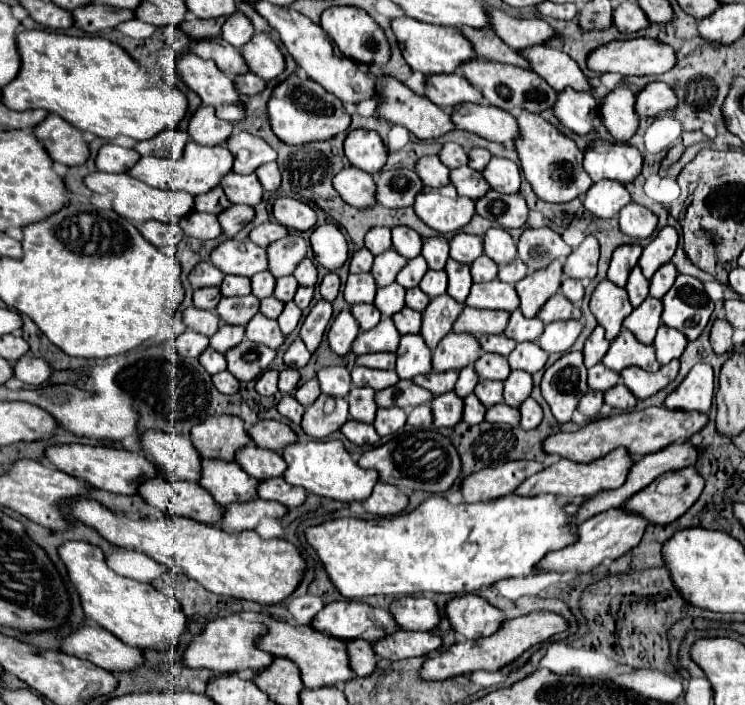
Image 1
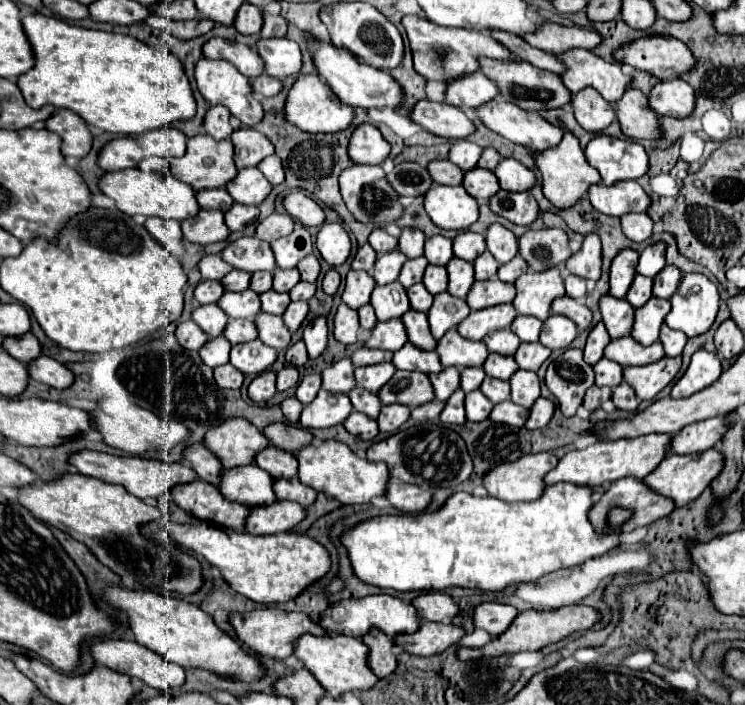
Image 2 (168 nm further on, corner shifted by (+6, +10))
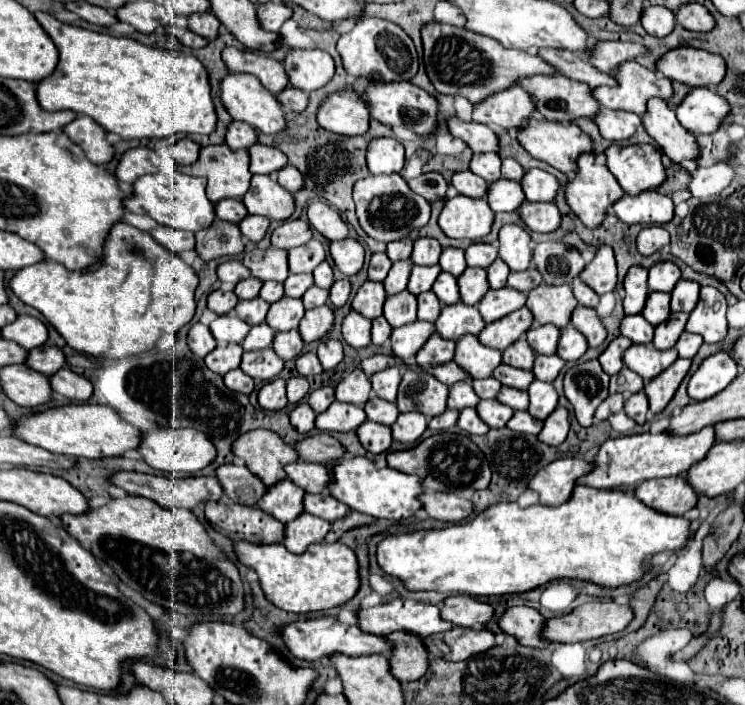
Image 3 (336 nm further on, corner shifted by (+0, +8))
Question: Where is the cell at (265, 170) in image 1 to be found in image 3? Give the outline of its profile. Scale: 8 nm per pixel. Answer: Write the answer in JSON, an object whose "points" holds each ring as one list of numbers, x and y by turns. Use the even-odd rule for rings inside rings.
{"points":[[287,163,283,169,277,171,277,183,279,183,281,187,285,187,287,191,295,193,295,191,301,189,303,179,301,179,301,173,299,173,291,163]]}

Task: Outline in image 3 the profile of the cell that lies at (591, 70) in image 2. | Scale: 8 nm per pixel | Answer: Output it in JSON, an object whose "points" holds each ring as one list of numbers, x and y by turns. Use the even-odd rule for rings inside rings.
{"points":[[635,61,621,63,615,71,611,71,611,77,617,81,615,87,591,89,591,95,597,99,597,103,607,109,633,111,641,115,651,97,667,99,673,93,669,79,641,67]]}

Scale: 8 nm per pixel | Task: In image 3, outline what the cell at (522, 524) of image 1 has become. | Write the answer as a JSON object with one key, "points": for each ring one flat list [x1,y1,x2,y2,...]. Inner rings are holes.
{"points":[[577,485,571,497,559,507,531,505,523,509,517,503,495,503,475,513,475,517,465,523,387,535,377,545,377,565,383,569,383,573,403,583,407,591,441,591,449,595,463,593,471,597,485,597,525,593,563,577,617,587,643,575,643,559,647,555,657,551,677,551,687,545,689,537,691,529,685,517,659,513,617,489,611,491]]}

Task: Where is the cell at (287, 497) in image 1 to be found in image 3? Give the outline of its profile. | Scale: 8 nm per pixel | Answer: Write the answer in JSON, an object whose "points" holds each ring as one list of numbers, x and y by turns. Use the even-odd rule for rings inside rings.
{"points":[[305,493,303,507,305,507,305,511,309,511,325,521,335,521,335,519,341,519,343,515,349,513,349,507,343,505,341,501,333,499,329,493,327,495,325,493,315,493,315,495]]}

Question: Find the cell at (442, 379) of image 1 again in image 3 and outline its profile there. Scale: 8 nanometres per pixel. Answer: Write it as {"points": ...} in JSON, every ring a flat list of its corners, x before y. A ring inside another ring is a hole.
{"points":[[461,381,461,383,453,383,449,387,449,399,447,399,447,407,449,409,465,409,465,407,475,407,479,403,479,397,475,395,471,381]]}

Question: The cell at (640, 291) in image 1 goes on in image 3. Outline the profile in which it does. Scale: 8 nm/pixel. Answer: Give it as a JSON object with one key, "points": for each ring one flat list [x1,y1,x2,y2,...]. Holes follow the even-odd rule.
{"points":[[651,291,647,301,645,301,645,307,643,307,641,315,651,325,657,325,657,323,663,323,669,317,669,313,671,313,671,309,669,309,669,295,667,293,659,293,659,291]]}

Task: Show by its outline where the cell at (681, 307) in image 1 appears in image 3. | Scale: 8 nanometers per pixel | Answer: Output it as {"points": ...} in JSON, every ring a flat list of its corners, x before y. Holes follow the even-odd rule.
{"points":[[701,287,699,301,691,311,685,331,697,333,705,343,719,343,727,335,727,301,715,287]]}

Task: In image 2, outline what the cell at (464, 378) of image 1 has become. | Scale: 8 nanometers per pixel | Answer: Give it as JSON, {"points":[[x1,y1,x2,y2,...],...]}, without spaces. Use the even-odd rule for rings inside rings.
{"points":[[469,367,469,369,463,369,461,371,461,389,465,393,471,393,475,389,481,387,485,379,485,371,483,369,475,369,475,367]]}

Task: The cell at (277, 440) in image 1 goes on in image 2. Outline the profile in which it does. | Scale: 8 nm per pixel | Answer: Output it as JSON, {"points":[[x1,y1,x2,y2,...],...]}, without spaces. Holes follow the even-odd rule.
{"points":[[273,423,265,429,265,437,279,449,283,451,291,451,297,453,301,447,311,445,313,435,311,431,291,425,291,423]]}

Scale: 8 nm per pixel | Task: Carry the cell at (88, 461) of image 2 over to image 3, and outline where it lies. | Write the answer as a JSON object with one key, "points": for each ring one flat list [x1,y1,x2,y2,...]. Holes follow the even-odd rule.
{"points":[[115,471,109,479,113,485,125,489,127,493,143,495,163,507,193,509,195,505,199,505,207,499,221,499,221,495,223,495,223,489,215,477,201,477,201,475,191,475,191,477,183,477,183,479,169,479,169,477,161,477,161,475,147,475,147,473,135,473,135,471]]}

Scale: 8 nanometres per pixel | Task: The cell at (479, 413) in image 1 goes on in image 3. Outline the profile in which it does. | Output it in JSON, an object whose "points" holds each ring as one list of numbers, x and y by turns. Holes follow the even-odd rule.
{"points":[[481,399,477,405,477,413,483,423,489,427,505,427,509,417,513,415,513,409,499,403,497,399]]}

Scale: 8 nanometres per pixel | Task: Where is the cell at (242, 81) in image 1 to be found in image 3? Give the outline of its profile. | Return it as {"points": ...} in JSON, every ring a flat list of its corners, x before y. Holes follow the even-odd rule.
{"points":[[285,87,283,91,279,91,277,95,277,101,289,109,289,111,295,111,295,113,301,113,305,107,307,107,307,95,295,87]]}

